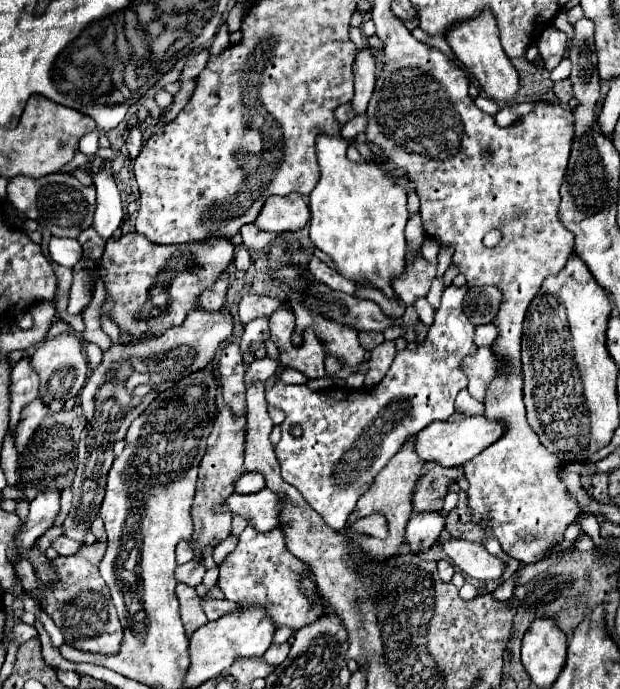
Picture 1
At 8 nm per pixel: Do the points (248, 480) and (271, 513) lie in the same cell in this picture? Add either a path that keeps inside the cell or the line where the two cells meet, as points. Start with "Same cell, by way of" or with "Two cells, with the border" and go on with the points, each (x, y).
Two cells, with the border (235, 493), (252, 494), (255, 492), (260, 492), (261, 490), (264, 490), (266, 487)

